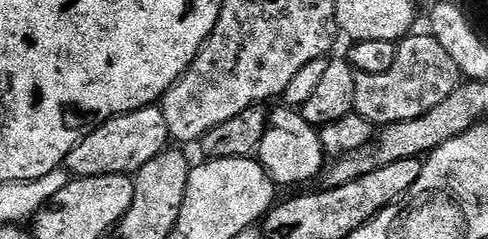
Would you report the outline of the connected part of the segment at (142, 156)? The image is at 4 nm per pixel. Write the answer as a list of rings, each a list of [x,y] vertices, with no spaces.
[[[153,105],[131,111],[125,115],[115,115],[107,119],[101,127],[90,132],[64,158],[63,166],[68,167],[69,176],[85,179],[103,175],[131,175],[142,169],[149,161],[154,161],[170,143],[168,126],[163,110]]]

